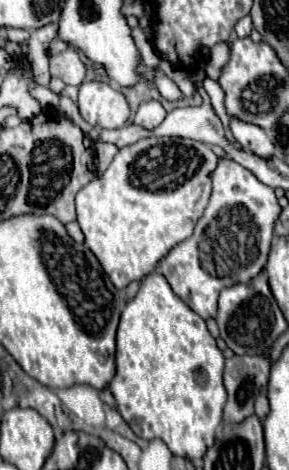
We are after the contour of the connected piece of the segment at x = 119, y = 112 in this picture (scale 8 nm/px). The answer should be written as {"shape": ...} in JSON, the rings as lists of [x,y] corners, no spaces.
{"shape":[[[87,80],[79,86],[79,112],[83,120],[99,128],[121,128],[129,118],[129,104],[123,92],[101,80]]]}

